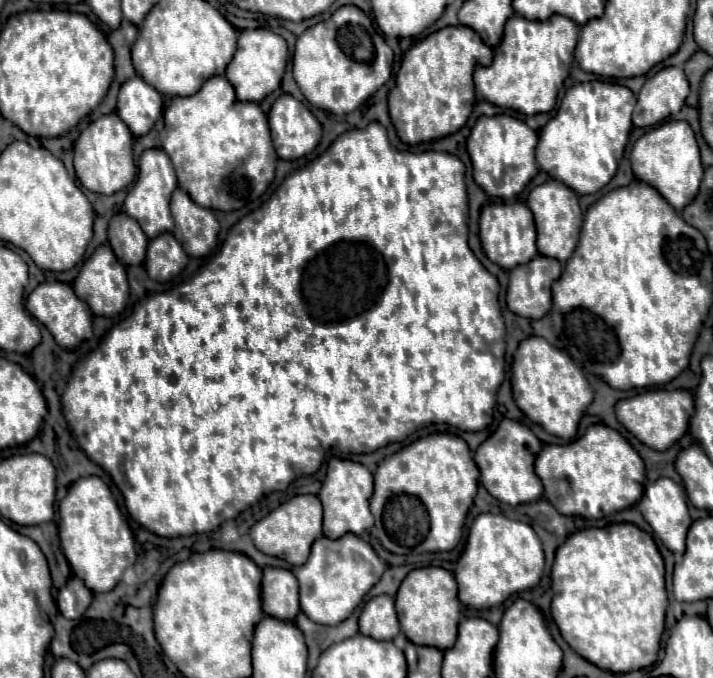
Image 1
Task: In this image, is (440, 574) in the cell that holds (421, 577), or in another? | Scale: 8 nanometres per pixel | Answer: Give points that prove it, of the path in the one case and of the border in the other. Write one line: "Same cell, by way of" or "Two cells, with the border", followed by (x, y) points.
Same cell, by way of (429, 585)

